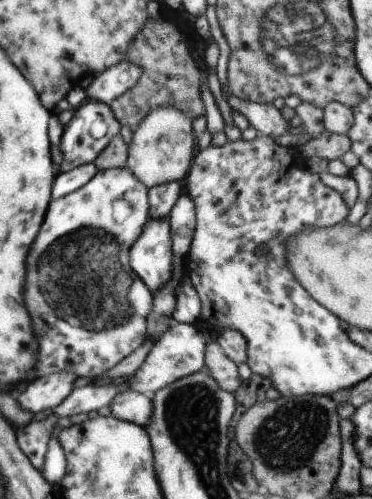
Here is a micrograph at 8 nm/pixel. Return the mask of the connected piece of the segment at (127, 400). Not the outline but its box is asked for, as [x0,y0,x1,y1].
[108,390,151,427]

